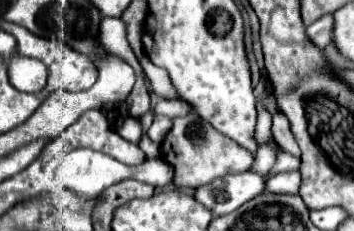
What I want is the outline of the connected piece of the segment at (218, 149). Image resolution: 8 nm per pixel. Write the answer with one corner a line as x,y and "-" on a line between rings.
190,111
190,115
172,119
172,129
164,137
160,153
162,153
162,159
174,167
172,183
176,187
190,187
190,189
202,187
222,175
248,171
254,163
254,157
250,151
246,151
244,147
238,147
238,143
234,143
232,139
226,139
226,135
214,131
214,127
202,121
202,117
194,111

